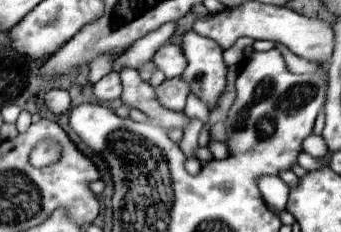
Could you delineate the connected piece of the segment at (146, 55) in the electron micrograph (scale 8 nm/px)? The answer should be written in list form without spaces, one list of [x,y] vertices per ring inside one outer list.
[[[169,21],[167,25],[161,25],[161,29],[155,29],[151,33],[147,33],[145,37],[141,37],[135,45],[131,45],[131,49],[127,49],[119,59],[115,59],[111,73],[119,73],[123,71],[123,67],[141,67],[145,61],[151,61],[155,51],[167,43],[167,39],[175,33],[177,29],[177,21]]]

